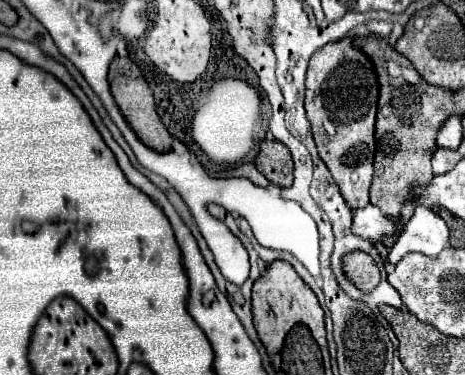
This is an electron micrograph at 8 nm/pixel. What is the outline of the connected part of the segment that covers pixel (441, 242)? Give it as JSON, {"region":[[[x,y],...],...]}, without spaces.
{"region":[[[417,205],[415,213],[407,221],[403,233],[393,245],[387,261],[391,265],[399,263],[399,259],[411,251],[419,251],[425,255],[439,255],[449,245],[449,229],[439,213],[429,207]]]}

